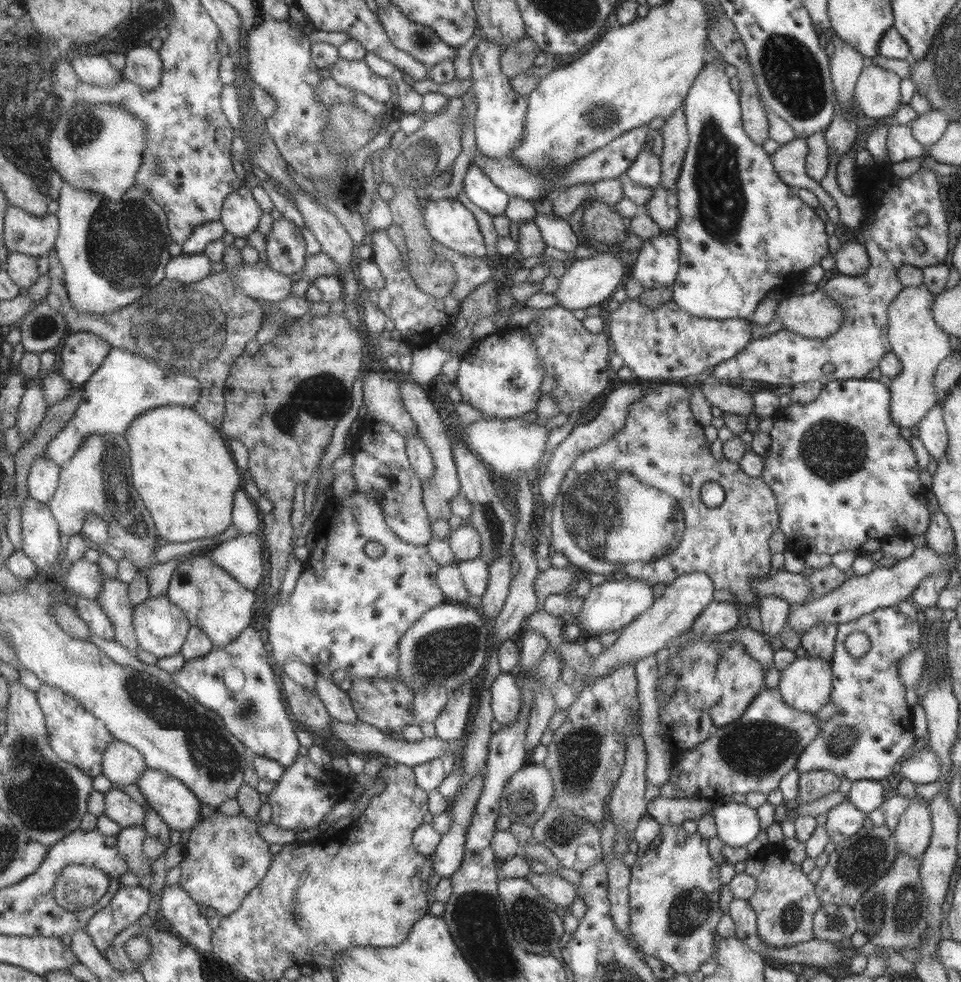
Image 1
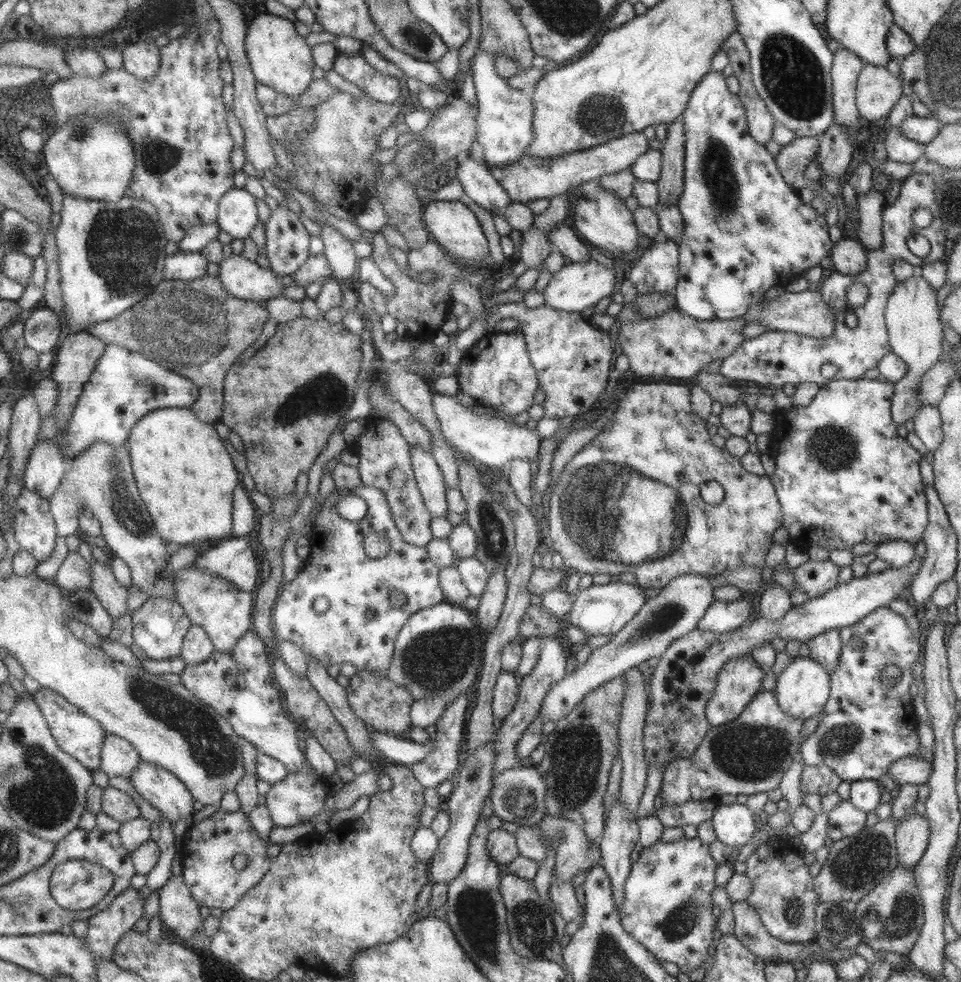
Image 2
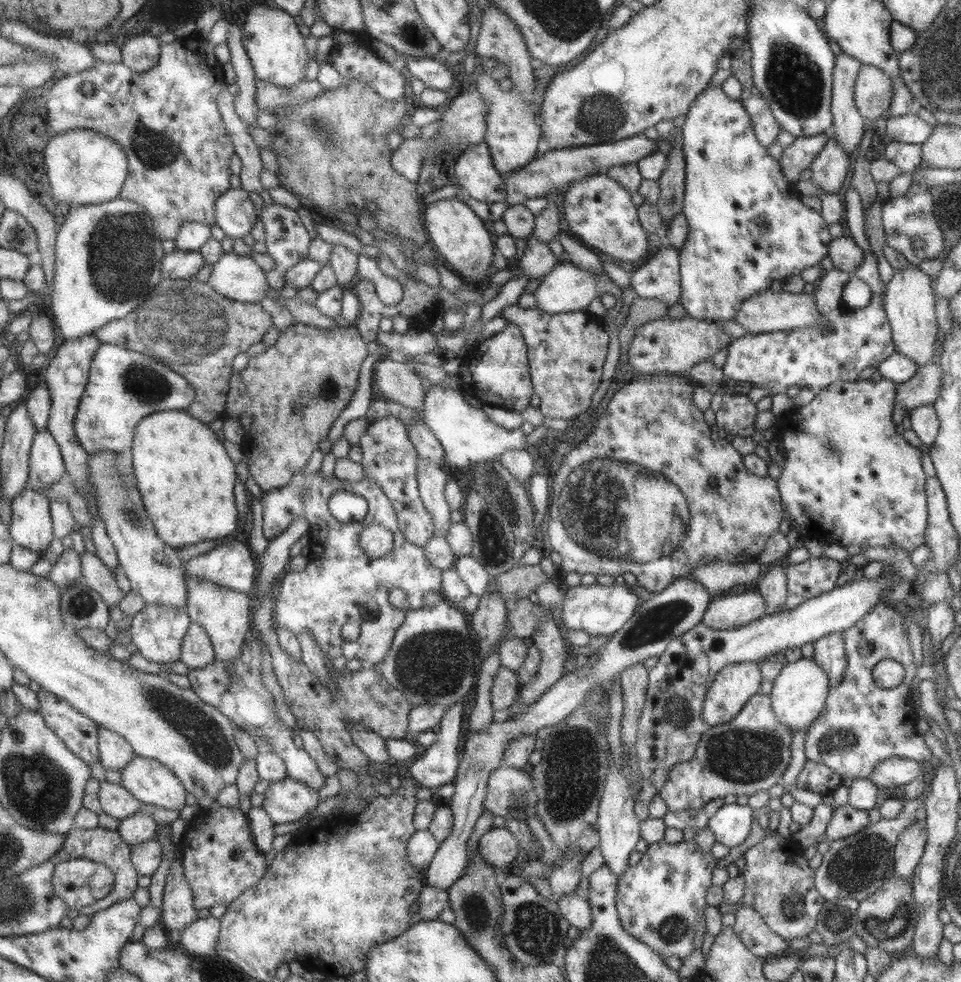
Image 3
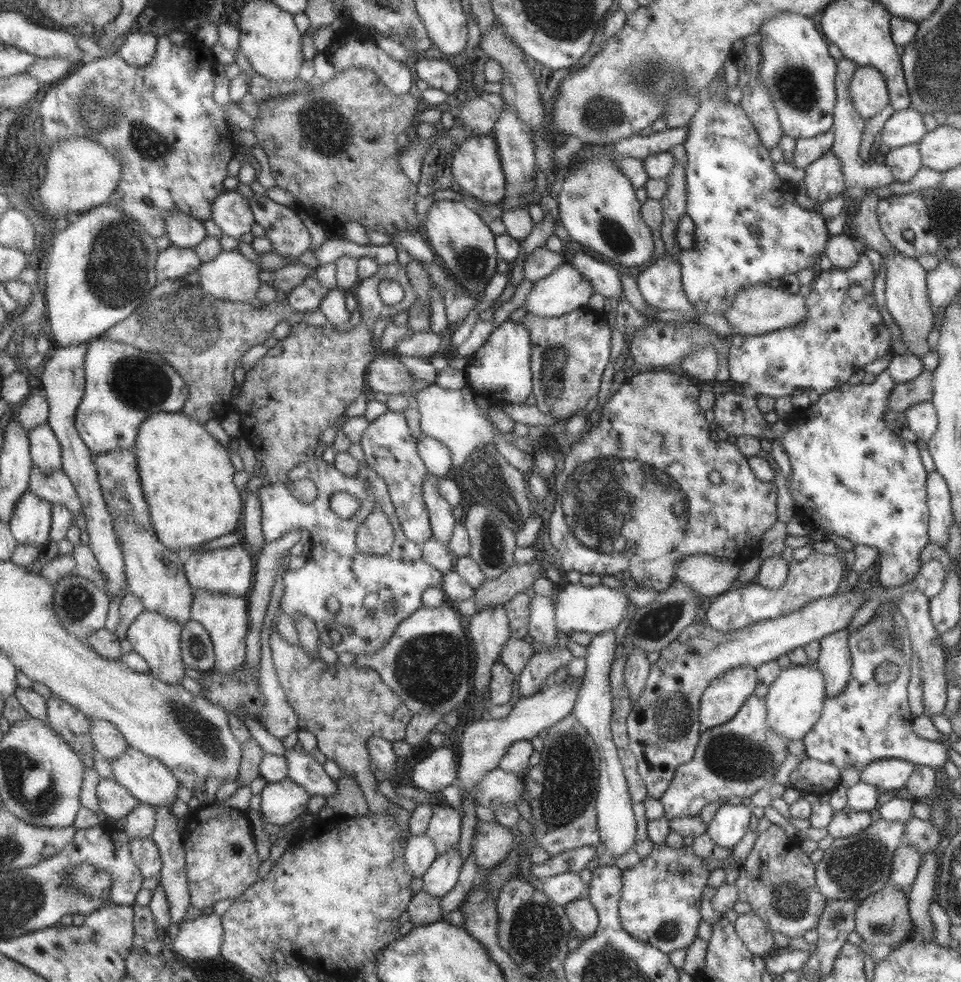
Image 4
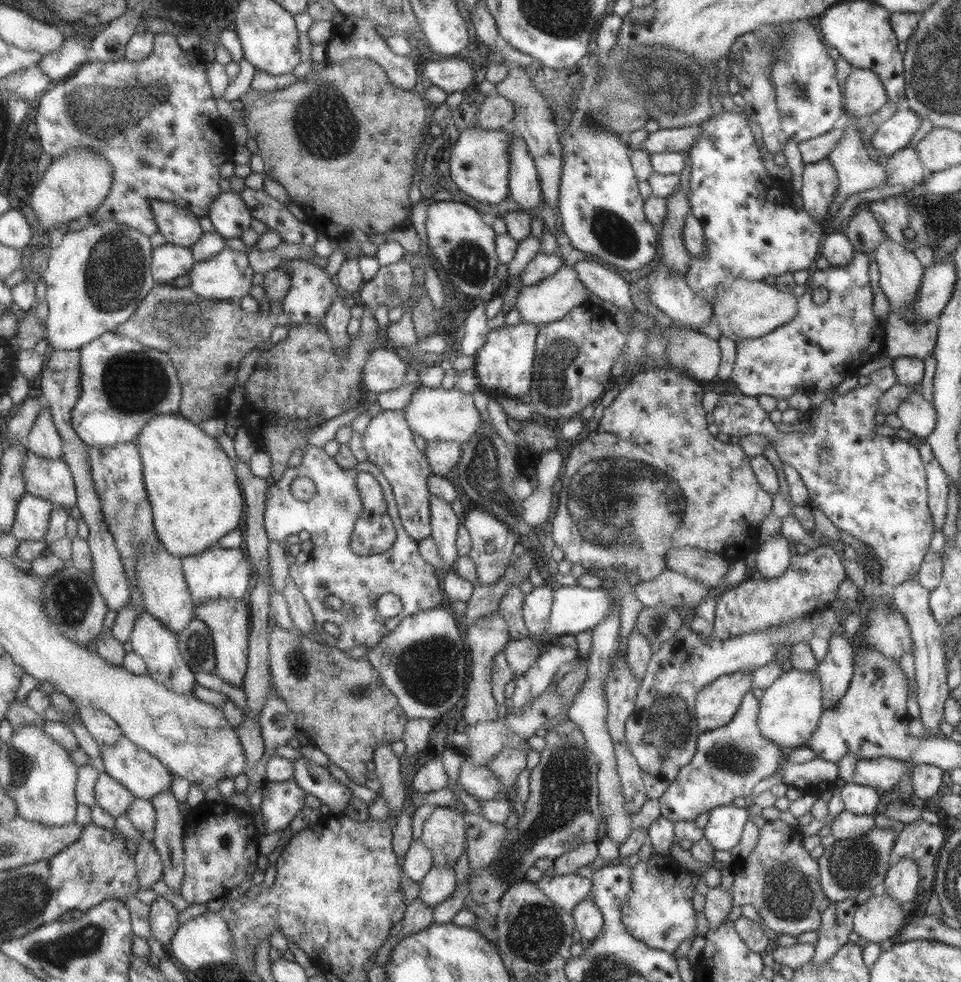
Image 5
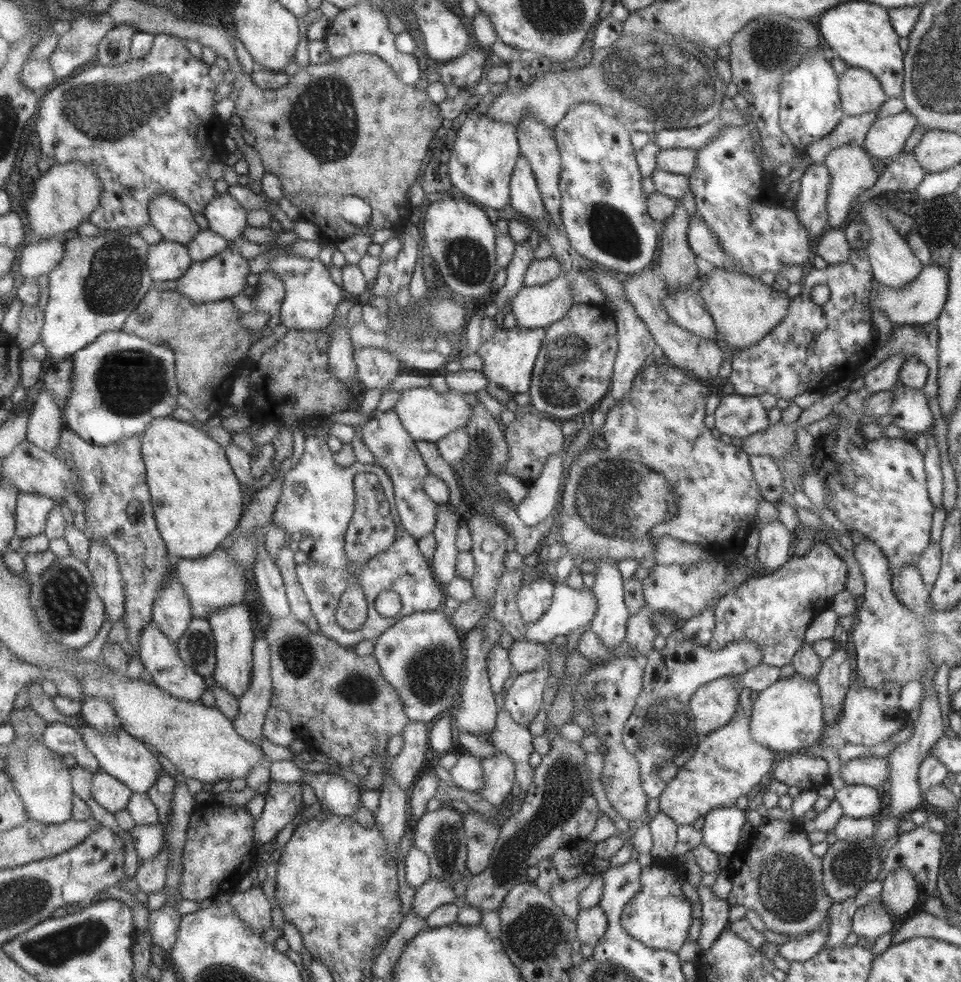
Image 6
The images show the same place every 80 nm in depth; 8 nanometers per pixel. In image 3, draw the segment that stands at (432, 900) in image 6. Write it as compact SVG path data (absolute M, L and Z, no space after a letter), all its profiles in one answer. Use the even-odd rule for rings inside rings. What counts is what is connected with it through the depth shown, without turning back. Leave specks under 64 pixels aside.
M679 577L672 580L663 590L652 593L633 613L633 616L608 640L588 656L587 663L573 672L565 673L555 684L552 684L538 700L522 704L522 712L514 714L501 723L492 723L475 734L469 734L463 748L453 794L445 802L452 812L452 827L449 834L438 844L434 857L423 872L424 884L447 891L449 886L459 880L467 864L467 839L473 830L475 820L481 816L486 799L487 781L495 768L501 765L502 753L509 741L521 735L535 733L544 726L560 723L572 710L582 705L585 697L594 686L607 690L613 678L618 678L625 668L634 663L643 663L650 657L658 657L676 636L681 636L700 622L704 610L712 596L694 578Z

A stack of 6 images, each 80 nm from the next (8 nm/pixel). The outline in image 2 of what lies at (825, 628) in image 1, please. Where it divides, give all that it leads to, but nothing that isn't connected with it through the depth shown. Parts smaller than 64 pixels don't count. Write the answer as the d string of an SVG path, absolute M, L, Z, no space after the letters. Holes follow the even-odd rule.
M835 627L815 634L804 643L808 646L808 656L815 662L819 662L829 674L837 668L838 654L842 644L839 631Z

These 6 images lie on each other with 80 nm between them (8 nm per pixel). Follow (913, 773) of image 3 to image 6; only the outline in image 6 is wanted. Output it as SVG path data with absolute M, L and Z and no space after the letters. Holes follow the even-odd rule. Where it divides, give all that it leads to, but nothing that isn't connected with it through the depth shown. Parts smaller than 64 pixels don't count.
M861 755L850 759L843 766L840 763L840 773L843 782L848 785L863 785L869 788L879 788L887 782L890 770L887 756L875 757Z

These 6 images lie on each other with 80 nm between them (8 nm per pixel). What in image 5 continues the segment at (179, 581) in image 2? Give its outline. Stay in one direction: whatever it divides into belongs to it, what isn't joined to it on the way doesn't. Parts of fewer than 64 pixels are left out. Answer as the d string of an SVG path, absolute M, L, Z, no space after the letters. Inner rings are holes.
M241 599L206 600L194 605L194 618L204 622L211 633L214 644L214 674L231 686L241 688L247 668L249 634L249 610Z

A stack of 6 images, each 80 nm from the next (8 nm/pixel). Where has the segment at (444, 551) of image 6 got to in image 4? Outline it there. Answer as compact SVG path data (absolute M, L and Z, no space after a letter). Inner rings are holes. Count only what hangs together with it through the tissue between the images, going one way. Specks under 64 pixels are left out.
M425 473L421 486L422 499L428 512L431 537L441 541L448 548L448 541L456 524L451 513L452 506L447 504L438 493L438 477L434 474Z

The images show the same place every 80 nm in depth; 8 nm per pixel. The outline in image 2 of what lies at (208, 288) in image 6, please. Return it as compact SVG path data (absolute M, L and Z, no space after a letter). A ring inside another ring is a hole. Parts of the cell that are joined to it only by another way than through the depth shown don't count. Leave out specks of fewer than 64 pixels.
M231 255L219 264L217 278L223 288L243 300L265 302L281 295L284 286L269 267L258 266L246 257Z

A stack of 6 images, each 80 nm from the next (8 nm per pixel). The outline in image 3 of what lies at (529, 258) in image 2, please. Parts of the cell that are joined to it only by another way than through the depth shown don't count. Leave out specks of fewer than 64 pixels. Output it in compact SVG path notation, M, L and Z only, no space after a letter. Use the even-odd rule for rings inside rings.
M533 235L527 236L524 241L525 248L518 258L518 264L520 265L521 272L530 276L531 279L545 276L555 264L560 262L555 260L545 241L540 241Z

